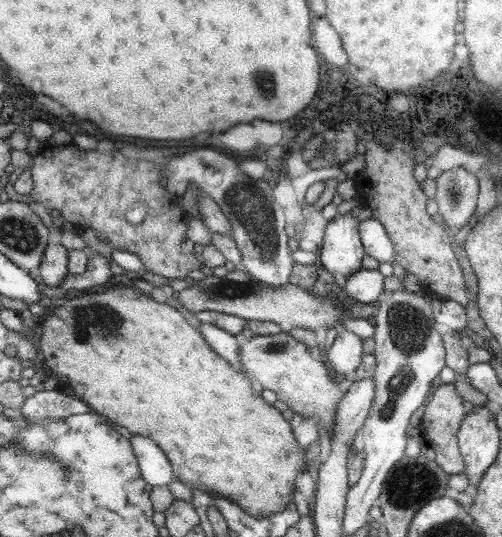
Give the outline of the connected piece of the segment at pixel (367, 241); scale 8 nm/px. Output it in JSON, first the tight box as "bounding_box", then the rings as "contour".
{"bounding_box":[359,217,404,277],"contour":[[[373,217],[360,222],[359,229],[362,245],[366,253],[380,263],[391,263],[396,277],[404,277],[403,268],[394,261],[394,245],[380,221]]]}

